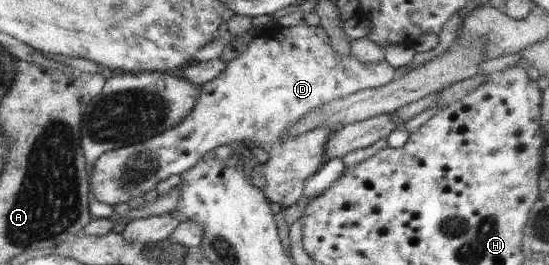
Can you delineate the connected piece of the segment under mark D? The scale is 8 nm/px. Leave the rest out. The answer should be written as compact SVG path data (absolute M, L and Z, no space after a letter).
M276 24L264 27L246 51L236 59L226 62L226 69L210 82L199 86L200 97L196 101L194 111L188 114L180 125L158 134L154 138L124 148L110 150L100 156L94 163L92 171L91 198L98 204L114 207L128 203L131 199L145 196L156 183L170 175L182 175L202 159L204 154L233 142L252 142L256 147L268 152L269 159L257 164L253 170L259 172L266 182L262 193L268 201L291 207L302 197L308 176L314 176L324 164L325 145L332 135L333 129L323 127L304 133L298 137L288 137L286 130L300 120L308 112L318 110L338 98L346 98L360 90L380 88L392 82L396 74L388 62L364 63L356 60L351 54L338 58L331 45L331 38L320 26L296 25L283 27Z

